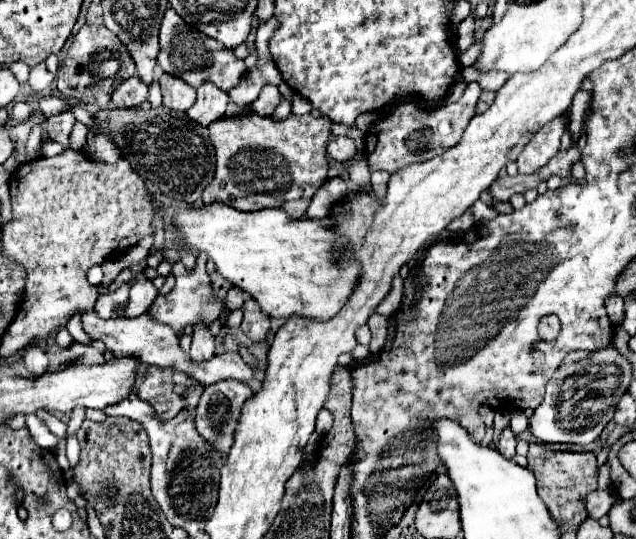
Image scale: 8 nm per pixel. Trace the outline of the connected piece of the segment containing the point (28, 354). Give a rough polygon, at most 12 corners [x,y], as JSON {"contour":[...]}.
{"contour":[[34,343],[24,349],[20,365],[34,377],[48,371],[44,351]]}

